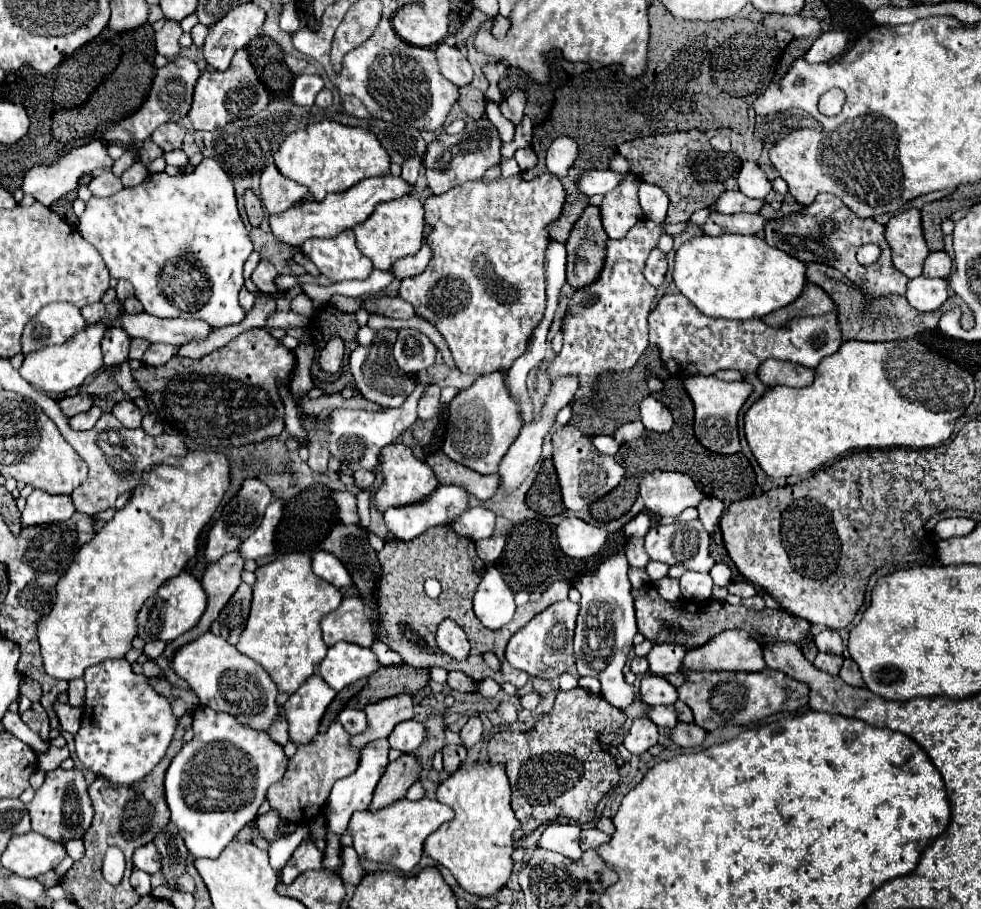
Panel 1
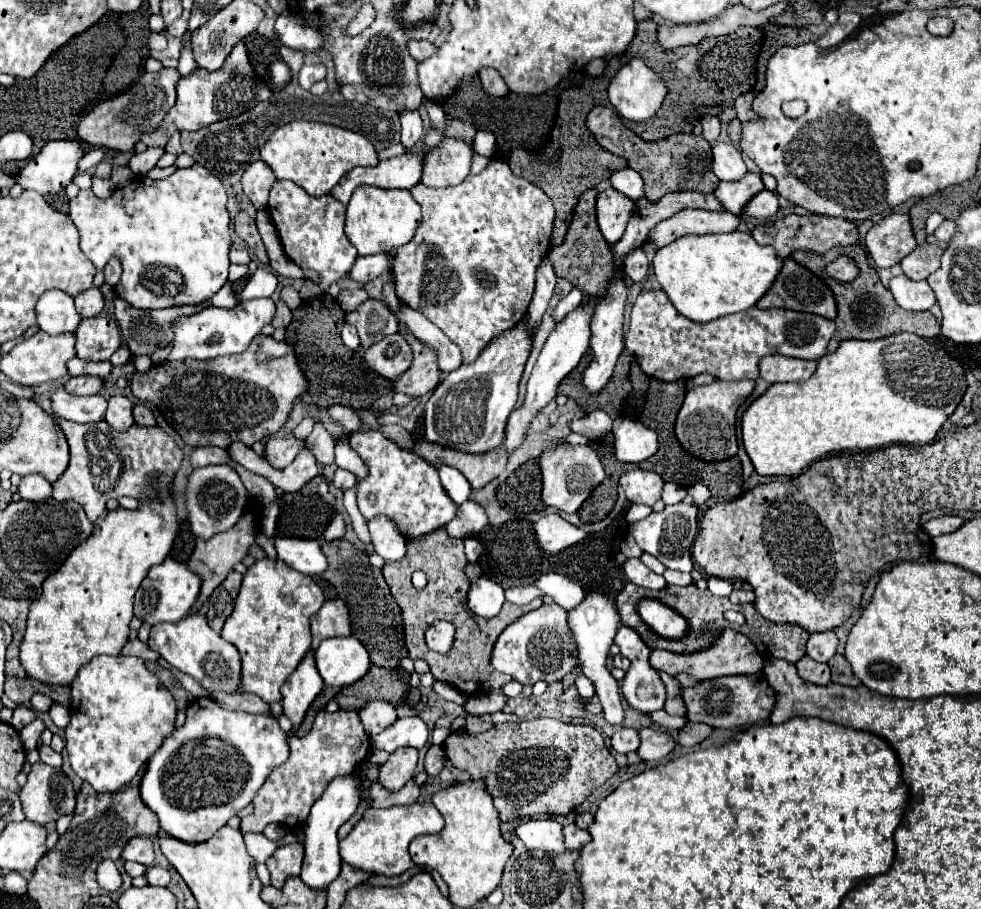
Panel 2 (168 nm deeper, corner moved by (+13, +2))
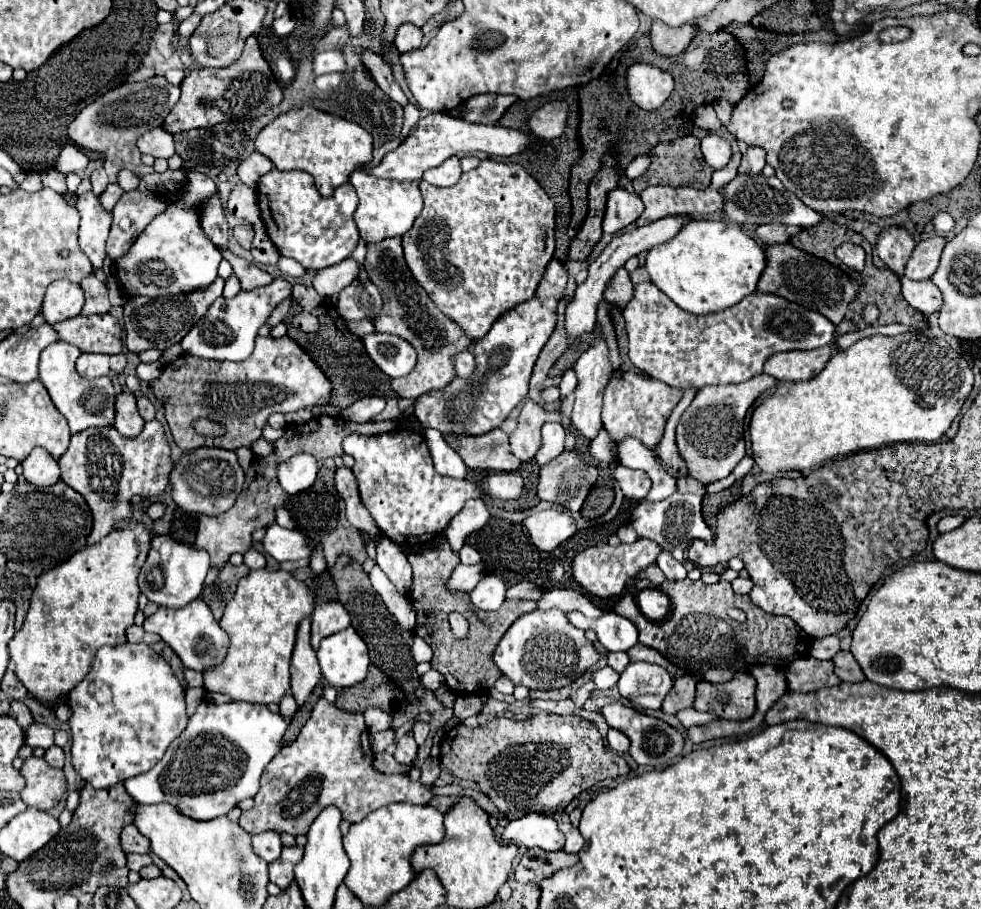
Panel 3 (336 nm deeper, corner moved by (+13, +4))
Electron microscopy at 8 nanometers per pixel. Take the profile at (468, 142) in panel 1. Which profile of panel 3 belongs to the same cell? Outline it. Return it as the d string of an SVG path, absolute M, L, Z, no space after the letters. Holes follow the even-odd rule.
M449 157L439 167L427 169L423 173L423 179L435 187L451 187L459 181L459 177L461 177L461 167L459 167L457 157Z

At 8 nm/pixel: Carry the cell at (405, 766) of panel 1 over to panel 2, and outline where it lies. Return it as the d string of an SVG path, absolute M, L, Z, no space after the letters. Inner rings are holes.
M399 747L393 751L385 765L379 767L379 779L377 783L385 787L387 791L395 793L399 791L407 781L413 779L417 765L417 749L413 747Z

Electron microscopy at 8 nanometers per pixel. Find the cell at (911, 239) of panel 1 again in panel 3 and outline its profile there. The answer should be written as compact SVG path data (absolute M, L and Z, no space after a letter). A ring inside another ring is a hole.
M887 229L879 235L877 239L877 253L879 257L883 259L883 263L897 275L897 277L903 277L903 269L905 269L905 263L915 247L913 243L913 237L905 231L905 229Z

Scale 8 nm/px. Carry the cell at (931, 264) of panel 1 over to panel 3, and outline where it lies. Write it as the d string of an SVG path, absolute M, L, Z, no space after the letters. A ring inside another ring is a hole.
M935 235L931 239L921 241L913 249L913 253L911 253L909 261L907 261L905 277L919 279L919 281L929 279L935 273L937 265L939 265L939 257L941 257L941 251L943 251L945 243L947 243L947 239L941 237L941 235Z

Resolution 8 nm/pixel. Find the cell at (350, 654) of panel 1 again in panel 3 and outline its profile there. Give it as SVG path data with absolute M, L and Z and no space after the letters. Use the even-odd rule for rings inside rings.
M353 627L325 637L317 649L317 659L325 681L337 689L363 681L369 669L367 645Z

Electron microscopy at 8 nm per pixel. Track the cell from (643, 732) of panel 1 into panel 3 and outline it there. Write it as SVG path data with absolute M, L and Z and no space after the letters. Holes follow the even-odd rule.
M609 729L609 733L607 733L607 743L609 743L609 747L611 747L613 751L617 751L617 753L625 753L625 751L629 749L629 739L627 739L627 735L623 735L623 733L617 731L617 729Z

